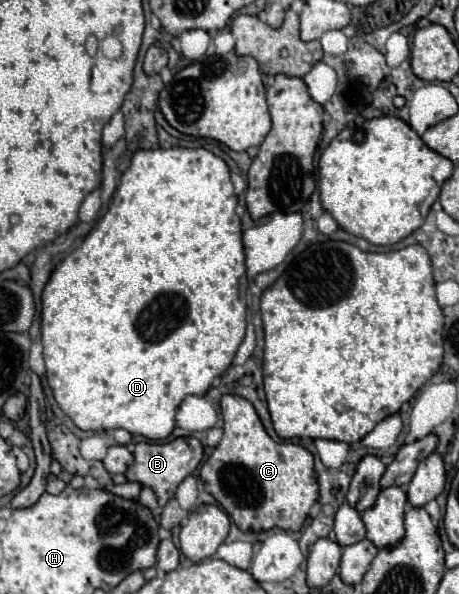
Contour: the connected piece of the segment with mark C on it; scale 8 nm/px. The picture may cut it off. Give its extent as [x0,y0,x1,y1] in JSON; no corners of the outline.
[200,394,318,532]

